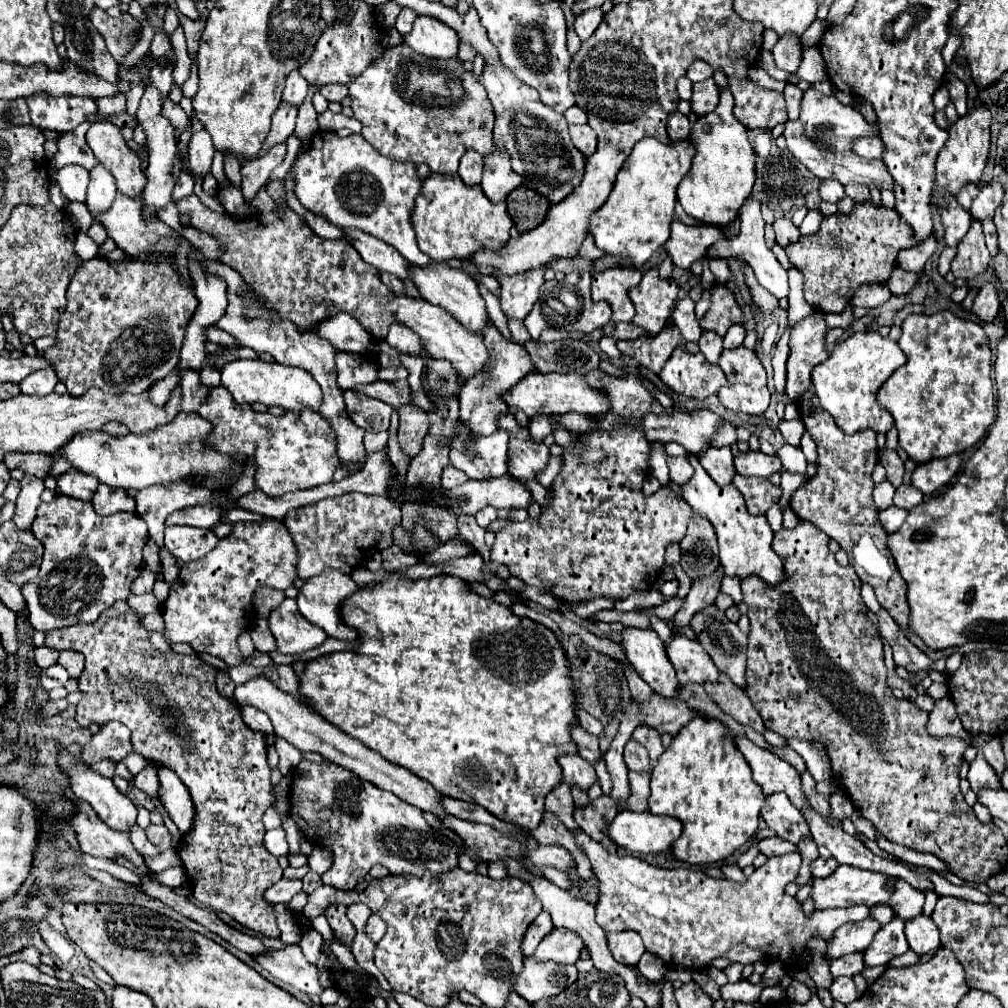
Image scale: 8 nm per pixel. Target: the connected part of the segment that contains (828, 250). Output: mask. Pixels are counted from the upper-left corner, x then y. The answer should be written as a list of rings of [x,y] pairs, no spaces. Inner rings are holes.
[[[858,203],[850,215],[838,211],[836,215],[826,217],[818,233],[800,237],[786,247],[790,263],[804,271],[804,297],[818,311],[842,313],[860,285],[886,283],[896,253],[904,247],[914,247],[912,229],[906,227],[906,223],[900,223],[894,209],[876,207],[870,217],[868,205],[870,203]]]

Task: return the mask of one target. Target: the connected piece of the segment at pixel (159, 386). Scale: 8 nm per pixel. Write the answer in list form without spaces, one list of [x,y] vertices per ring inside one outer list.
[[[172,371],[172,375],[166,375],[166,379],[162,379],[160,383],[156,383],[152,387],[152,395],[150,395],[152,403],[164,405],[168,401],[168,395],[172,393],[172,387],[176,387],[178,381],[180,381],[180,377],[176,375],[176,371]]]

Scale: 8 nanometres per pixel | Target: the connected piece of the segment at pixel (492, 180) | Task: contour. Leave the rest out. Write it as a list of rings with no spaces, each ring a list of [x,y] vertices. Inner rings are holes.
[[[494,147],[490,155],[484,157],[484,175],[482,175],[482,191],[492,203],[504,201],[512,189],[524,183],[524,175],[514,173],[512,157],[508,151]]]

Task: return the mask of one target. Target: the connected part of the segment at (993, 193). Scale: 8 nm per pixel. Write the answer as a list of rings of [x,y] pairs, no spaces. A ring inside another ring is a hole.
[[[990,181],[988,185],[980,187],[978,197],[972,201],[972,209],[970,215],[974,221],[984,221],[984,219],[992,219],[996,207],[1000,205],[1004,195],[1004,189],[1000,187],[1000,183]]]

